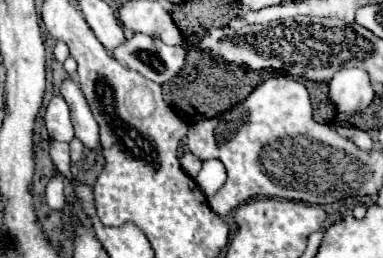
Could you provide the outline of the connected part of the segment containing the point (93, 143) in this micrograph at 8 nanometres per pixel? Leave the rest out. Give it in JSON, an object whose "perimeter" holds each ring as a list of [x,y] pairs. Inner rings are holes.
{"perimeter":[[[66,78],[62,82],[60,92],[62,92],[62,98],[66,100],[66,104],[70,106],[70,116],[72,116],[76,138],[80,138],[88,150],[96,150],[98,142],[100,142],[100,130],[98,130],[98,124],[96,124],[96,120],[90,112],[90,106],[88,106],[84,94],[80,92],[78,84],[72,78]]]}

